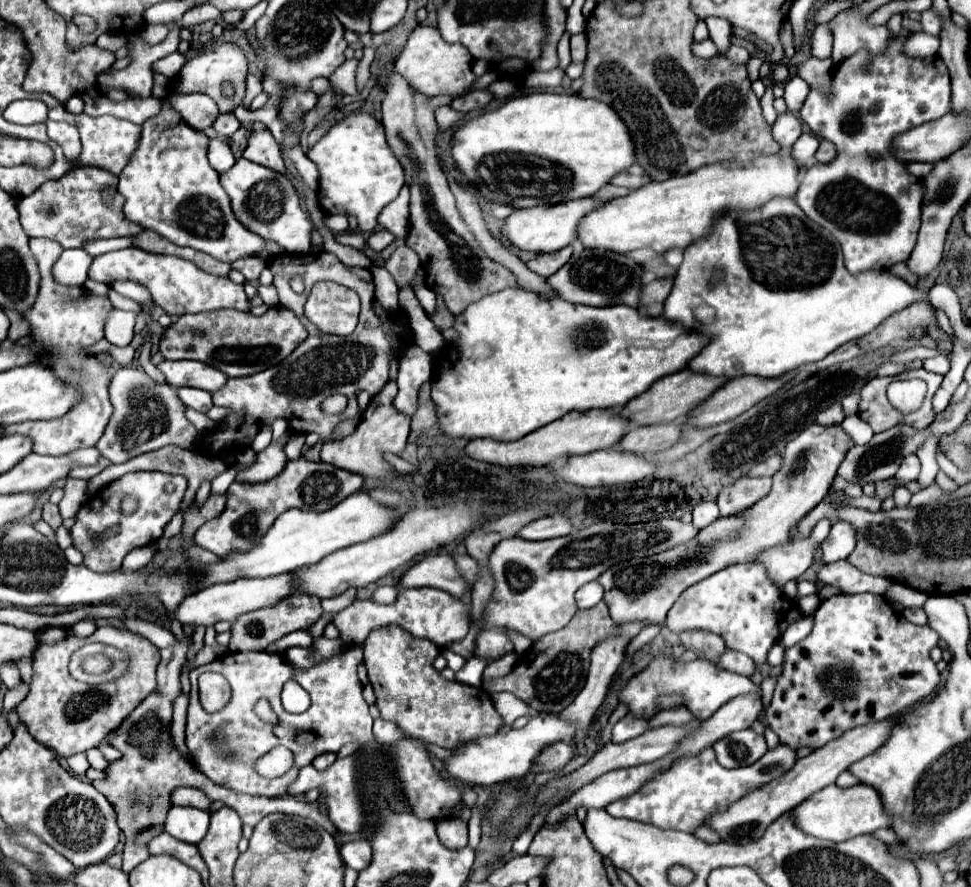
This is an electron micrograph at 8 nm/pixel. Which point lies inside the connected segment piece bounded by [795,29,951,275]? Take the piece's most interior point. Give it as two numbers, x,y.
874,213

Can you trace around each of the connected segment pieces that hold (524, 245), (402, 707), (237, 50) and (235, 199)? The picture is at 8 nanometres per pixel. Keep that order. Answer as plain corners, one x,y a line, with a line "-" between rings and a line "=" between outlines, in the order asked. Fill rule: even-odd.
585,197
585,199
565,201
565,203
557,203
557,205
537,205
537,207
527,207
527,209
515,209
503,221
501,233
507,241
511,241
519,249
533,251
533,253
551,253
551,251
567,247
573,241
579,219
583,215
587,215
587,211
591,211
593,207
599,207
599,205
601,205
599,201
=
383,625
373,629
364,642
363,664
369,673
377,697
381,719
397,723
411,737
453,749
455,743
475,739
477,735
493,735
503,729
503,719
495,711
483,689
443,679
433,669
439,647
429,639
419,639
399,625
=
215,39
215,41
209,41
209,43
197,47
197,49
193,49
189,53
189,57
187,57
185,65
181,67
179,75
171,81
169,91
171,93
179,93
179,95
187,95
187,93
203,93
203,95
209,95
211,99
215,99
215,103
217,103
217,107
219,107
221,113
231,113
235,107
239,107
243,103
247,69
249,69
249,61
247,61
243,49
237,43
-
221,79
231,79
235,83
237,95
233,97
233,101
227,101
227,99
221,97
221,93
219,93
=
237,159
235,165
219,175
221,187
231,199
231,209
239,223
243,223
251,233
261,235
265,241
273,241
287,253
309,253
313,223
305,209
301,209
299,193
295,185
285,177
269,171
247,159

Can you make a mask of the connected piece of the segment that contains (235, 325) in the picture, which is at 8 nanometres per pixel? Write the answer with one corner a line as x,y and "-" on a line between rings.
281,305
269,307
265,315
255,317
251,313
243,313
243,311
235,311
235,309
225,309
225,311
209,311
209,313
197,313
197,315
183,315
179,317
175,323
171,323
165,333
161,335
161,343
159,343
159,353
165,359
195,359
195,361
203,361
211,367
217,367
219,371
223,371
227,377
243,377
243,375
251,375
263,369
269,369
277,363
281,363
289,353
293,353
293,349
297,345
301,345
307,339
307,329
305,325
299,321
299,317

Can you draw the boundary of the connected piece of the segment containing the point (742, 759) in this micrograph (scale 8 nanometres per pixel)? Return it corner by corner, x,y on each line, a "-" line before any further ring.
751,729
735,731
723,739
719,739
713,745
717,753
717,761
723,767
745,767
753,765
757,759
761,759
767,753
765,737
755,735

